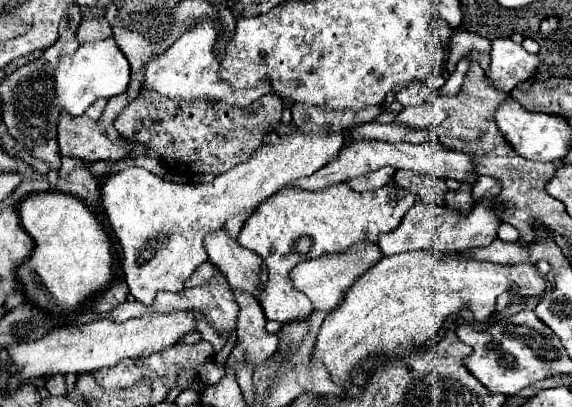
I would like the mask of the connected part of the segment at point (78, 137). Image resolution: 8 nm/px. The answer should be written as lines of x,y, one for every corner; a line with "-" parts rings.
99,99
95,101
79,119
71,119
69,115
63,115
59,119
57,125
57,143
59,143
59,151
65,157
75,157
81,159
85,163
97,163
97,161
121,161
127,159
131,153
131,147
127,145
127,141
123,137
111,141
105,133
105,129
99,125
103,109
107,105
107,99

